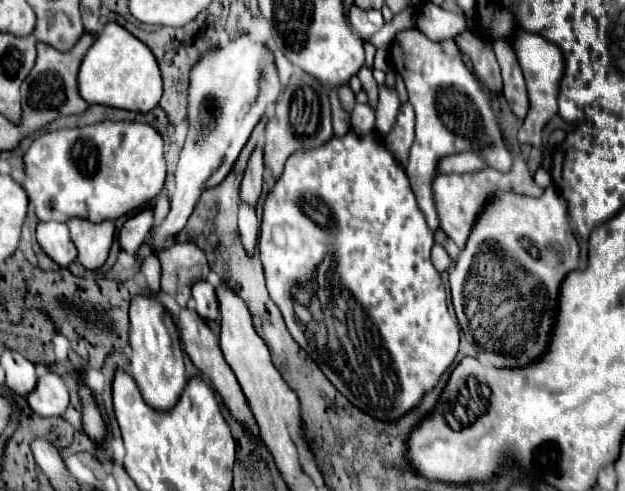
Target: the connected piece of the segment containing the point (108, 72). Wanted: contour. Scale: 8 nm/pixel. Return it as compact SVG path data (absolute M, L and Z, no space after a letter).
M109 22L81 62L79 92L89 104L149 112L159 104L163 96L163 76L157 58L149 50L149 46L145 46L121 24Z

